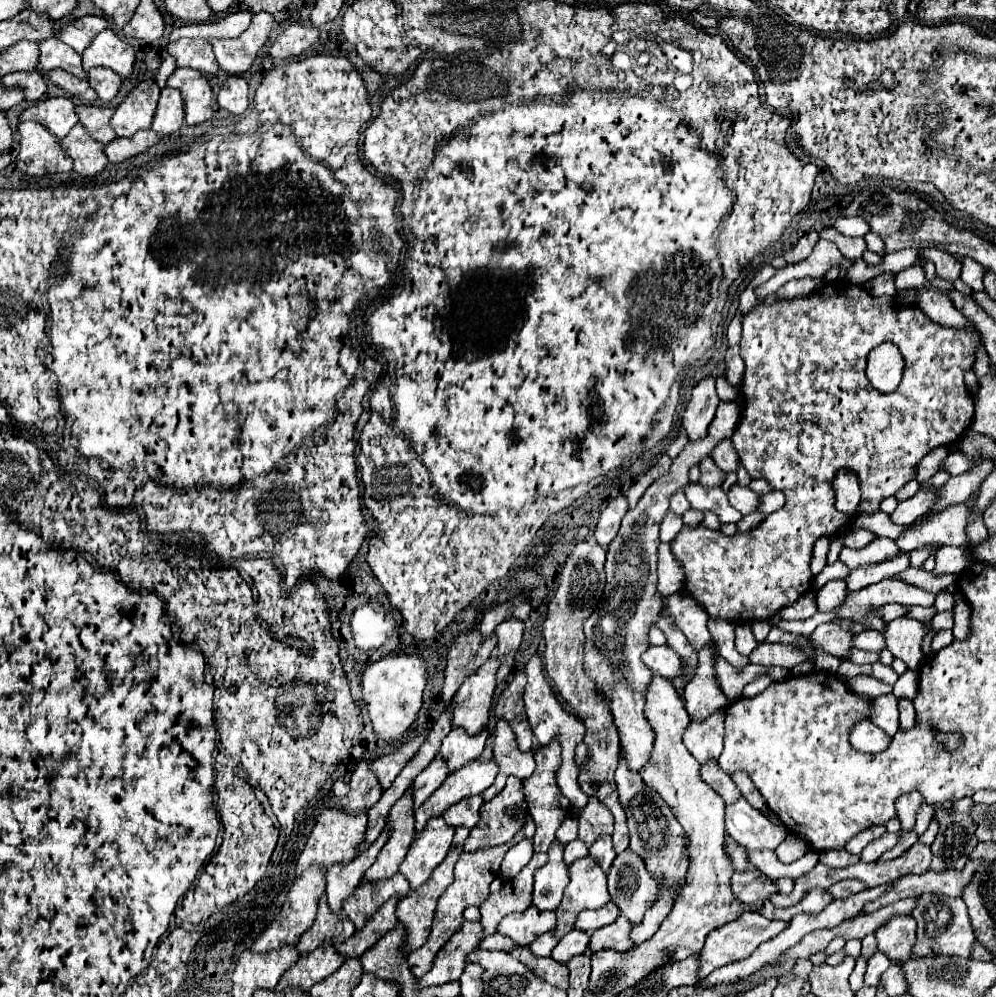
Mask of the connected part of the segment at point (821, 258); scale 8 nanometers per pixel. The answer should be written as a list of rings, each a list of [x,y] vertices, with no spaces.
[[[819,239],[815,251],[805,261],[779,269],[767,283],[757,285],[755,293],[763,301],[767,295],[775,293],[783,283],[787,283],[791,279],[801,279],[801,277],[823,277],[827,273],[827,269],[833,265],[841,265],[841,267],[849,269],[851,261],[841,257],[841,253],[839,253],[839,249],[835,249],[835,245],[831,245],[825,239]]]

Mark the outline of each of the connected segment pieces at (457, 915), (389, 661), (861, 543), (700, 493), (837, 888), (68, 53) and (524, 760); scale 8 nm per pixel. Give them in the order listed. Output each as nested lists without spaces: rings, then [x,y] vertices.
[[[527,813],[527,821],[525,825],[516,833],[515,837],[507,845],[499,845],[495,849],[479,849],[479,853],[463,853],[463,857],[459,857],[457,865],[455,865],[455,881],[445,889],[445,893],[439,897],[439,903],[437,903],[437,909],[435,909],[435,919],[433,919],[433,929],[431,929],[431,935],[427,939],[425,945],[421,945],[419,949],[415,949],[411,953],[411,959],[409,959],[409,967],[411,967],[411,973],[415,977],[421,977],[425,975],[431,965],[433,965],[433,959],[435,959],[435,953],[449,941],[449,937],[461,929],[463,925],[463,911],[469,907],[469,905],[475,905],[479,907],[487,895],[489,895],[489,885],[493,881],[493,873],[495,877],[499,875],[499,867],[501,867],[501,861],[505,857],[505,853],[513,847],[516,843],[524,838],[532,839],[535,834],[535,824],[529,813]]]
[[[383,655],[379,661],[371,663],[361,679],[363,699],[369,703],[369,717],[379,739],[397,739],[415,721],[419,709],[423,707],[423,691],[427,685],[425,661],[419,655]]]
[[[853,529],[845,537],[845,545],[849,545],[849,549],[861,549],[861,547],[867,547],[873,539],[875,539],[875,535],[865,535],[863,529]]]
[[[691,483],[685,489],[685,495],[687,495],[693,509],[697,509],[701,513],[711,511],[719,517],[721,523],[739,523],[739,519],[743,517],[741,513],[735,513],[735,509],[731,509],[731,503],[727,501],[725,491],[719,487],[705,489],[699,483]]]
[[[845,879],[845,881],[835,883],[835,885],[829,889],[829,893],[831,893],[835,899],[843,899],[843,897],[855,895],[855,893],[859,893],[859,891],[865,891],[865,889],[867,889],[865,883],[861,883],[861,881],[857,881],[857,879]]]
[[[53,37],[47,41],[39,43],[41,49],[41,57],[39,57],[39,69],[37,71],[51,71],[51,69],[65,69],[73,75],[77,75],[79,79],[87,79],[87,71],[81,65],[81,55],[75,53],[75,49],[71,49],[69,45],[65,45],[61,39]]]
[[[499,719],[497,727],[495,727],[495,747],[493,747],[493,759],[499,765],[499,775],[495,779],[495,783],[483,793],[483,799],[489,801],[493,799],[505,785],[507,777],[513,775],[517,779],[529,779],[533,769],[535,769],[535,759],[533,759],[533,751],[521,751],[517,741],[515,741],[515,733],[509,727],[507,721]]]

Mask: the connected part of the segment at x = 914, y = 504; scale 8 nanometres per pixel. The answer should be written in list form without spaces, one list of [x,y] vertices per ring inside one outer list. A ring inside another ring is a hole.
[[[919,489],[915,497],[901,501],[897,505],[897,509],[891,513],[891,521],[895,525],[911,525],[915,521],[915,517],[919,517],[919,513],[923,513],[923,509],[927,509],[927,505],[931,505],[931,501],[935,501],[935,493],[937,491]]]

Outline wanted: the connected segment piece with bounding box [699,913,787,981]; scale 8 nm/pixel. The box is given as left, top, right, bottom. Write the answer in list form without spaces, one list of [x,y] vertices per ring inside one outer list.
[[[745,913],[743,917],[739,917],[739,921],[731,921],[731,925],[725,925],[723,929],[715,929],[715,933],[711,933],[707,937],[701,957],[699,957],[699,963],[701,963],[699,981],[705,979],[717,967],[723,967],[723,965],[729,965],[729,963],[749,957],[763,941],[777,937],[785,927],[787,927],[787,923],[783,923],[783,921],[769,921],[759,913]]]

